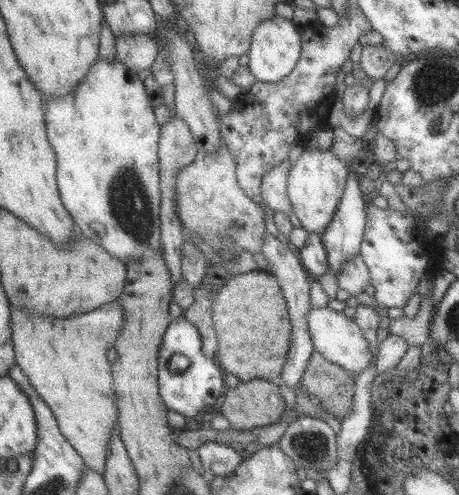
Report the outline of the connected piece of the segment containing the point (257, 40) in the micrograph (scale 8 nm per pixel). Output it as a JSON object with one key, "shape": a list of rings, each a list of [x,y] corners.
{"shape":[[[274,16],[268,20],[262,20],[252,32],[250,48],[247,52],[249,63],[246,65],[254,80],[263,83],[271,83],[286,76],[296,64],[300,56],[301,34],[300,27],[291,20]]]}

